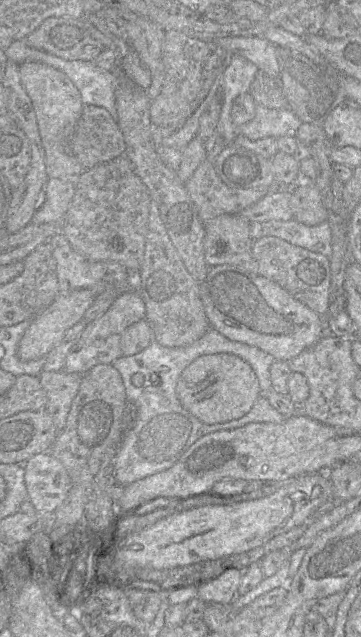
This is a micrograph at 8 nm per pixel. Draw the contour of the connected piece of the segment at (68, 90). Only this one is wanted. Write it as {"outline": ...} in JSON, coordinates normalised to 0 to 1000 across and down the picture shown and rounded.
{"outline":[[[66,97],[53,102],[53,115],[61,135],[86,157],[97,176],[125,240],[130,276],[208,287],[235,268],[186,234],[188,218],[233,168],[216,140],[180,115],[122,99]]]}

